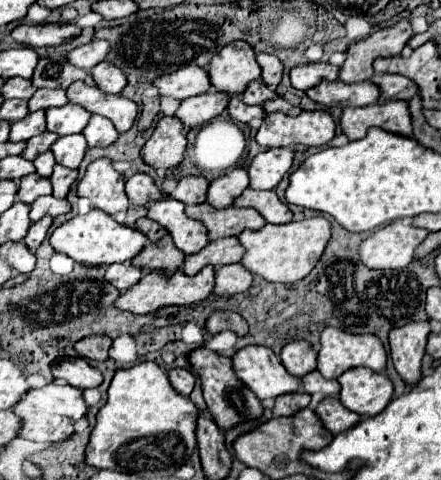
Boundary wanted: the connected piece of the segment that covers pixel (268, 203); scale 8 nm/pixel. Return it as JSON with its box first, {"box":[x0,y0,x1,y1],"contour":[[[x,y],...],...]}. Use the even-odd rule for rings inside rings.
{"box":[233,188,293,224],"contour":[[[247,188],[233,202],[233,206],[241,206],[241,208],[251,206],[251,208],[259,210],[269,224],[287,224],[287,222],[293,220],[293,212],[287,208],[287,204],[283,204],[279,200],[275,190],[253,190],[253,188]]]}

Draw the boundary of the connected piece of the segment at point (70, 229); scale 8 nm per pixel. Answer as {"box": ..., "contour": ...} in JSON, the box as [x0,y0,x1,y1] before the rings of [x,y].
{"box":[49,208,149,266],"contour":[[[97,208],[61,224],[59,228],[53,230],[49,240],[51,240],[51,246],[55,248],[55,252],[63,252],[63,254],[71,256],[75,262],[85,264],[85,266],[109,266],[115,262],[131,260],[149,242],[149,238],[145,238],[145,234],[139,232],[137,228],[119,224],[113,220],[113,216],[109,216]]]}

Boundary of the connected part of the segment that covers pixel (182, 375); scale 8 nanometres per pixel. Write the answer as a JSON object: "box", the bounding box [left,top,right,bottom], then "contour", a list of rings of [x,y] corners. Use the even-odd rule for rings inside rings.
{"box":[169,368,195,396],"contour":[[[173,368],[169,370],[169,382],[171,386],[181,394],[181,396],[189,396],[193,386],[195,386],[195,378],[189,370],[181,370],[181,368]]]}

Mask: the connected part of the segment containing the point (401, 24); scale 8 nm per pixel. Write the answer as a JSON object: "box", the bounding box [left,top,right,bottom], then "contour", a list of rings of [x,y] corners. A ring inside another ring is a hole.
{"box":[339,18,413,84],"contour":[[[409,18],[399,20],[393,26],[381,28],[367,38],[353,42],[349,46],[349,54],[345,64],[341,66],[339,80],[353,84],[361,80],[369,80],[373,76],[373,60],[377,56],[397,56],[405,48],[405,44],[413,38],[413,26]]]}

